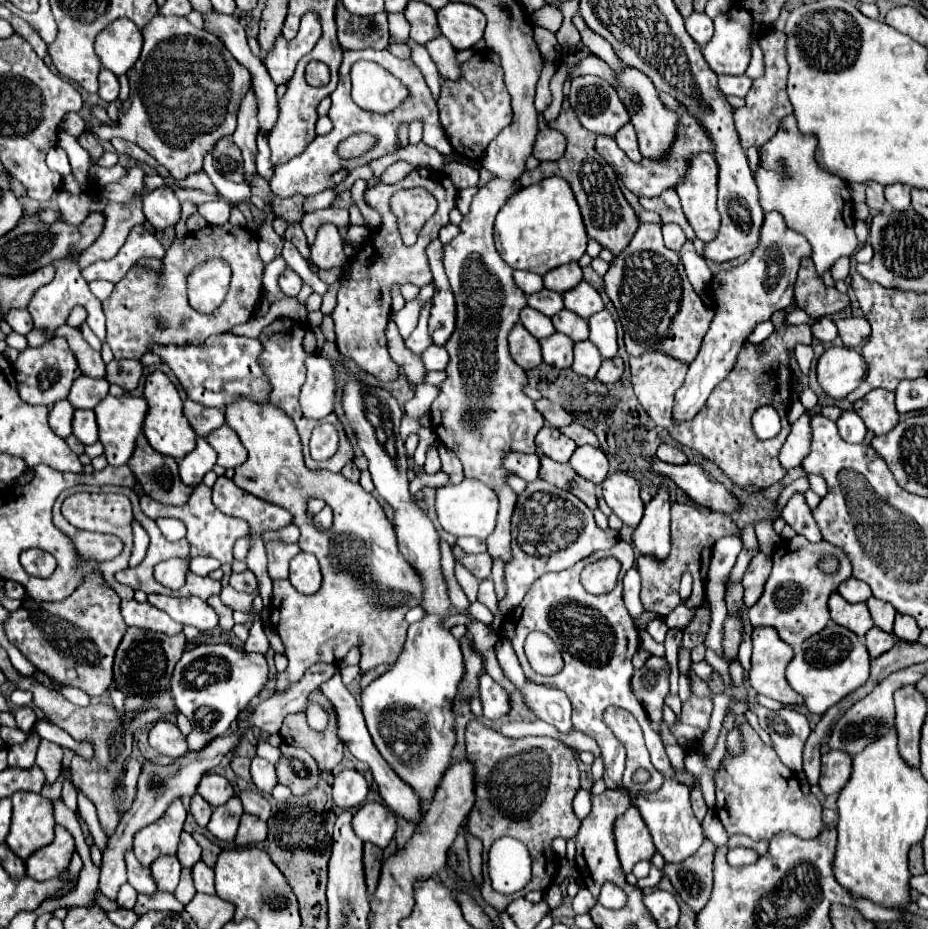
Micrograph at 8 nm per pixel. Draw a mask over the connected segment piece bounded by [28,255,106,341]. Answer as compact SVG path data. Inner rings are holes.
M72 255L68 259L62 259L62 261L56 261L56 277L52 279L52 283L40 287L36 291L36 295L32 297L30 305L28 305L28 311L34 319L34 329L40 329L44 331L44 337L46 341L52 341L52 337L56 335L56 329L60 325L66 323L68 319L68 311L72 311L74 305L78 303L85 303L85 309L87 310L87 324L91 330L100 337L100 341L104 341L102 335L106 335L106 329L104 329L104 313L102 313L102 303L92 295L88 283L84 281L84 277L80 275L80 269L76 267Z

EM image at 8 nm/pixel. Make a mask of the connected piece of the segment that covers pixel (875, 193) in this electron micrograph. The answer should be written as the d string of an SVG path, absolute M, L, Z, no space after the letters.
M868 181L868 183L866 183L866 205L868 205L870 209L880 211L880 209L884 207L886 199L884 199L884 191L882 191L882 189L884 189L884 187L882 187L880 183L874 183L874 181Z

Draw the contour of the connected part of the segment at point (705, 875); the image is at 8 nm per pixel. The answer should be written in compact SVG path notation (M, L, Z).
M704 841L702 847L680 863L666 863L664 875L672 881L678 895L694 911L700 911L712 893L712 871L714 871L716 845Z

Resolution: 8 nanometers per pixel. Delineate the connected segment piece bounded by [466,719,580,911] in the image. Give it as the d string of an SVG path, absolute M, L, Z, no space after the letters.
M472 719L466 727L466 749L478 771L476 803L468 815L468 831L484 843L484 885L480 891L486 903L490 903L496 911L504 911L516 897L498 895L492 889L488 877L488 849L504 835L510 835L528 847L532 857L532 881L520 891L522 897L530 891L544 891L554 881L558 867L554 867L550 843L556 837L570 839L580 829L580 819L572 811L572 799L580 787L576 749L562 741L554 741L552 737L510 739L480 719Z

